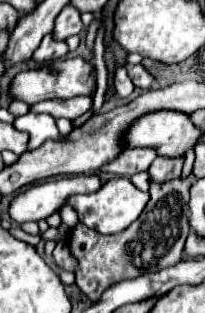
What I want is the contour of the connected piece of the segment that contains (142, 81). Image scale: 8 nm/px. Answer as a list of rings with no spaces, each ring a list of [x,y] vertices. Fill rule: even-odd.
[[[140,64],[138,66],[128,66],[128,76],[132,78],[134,86],[138,86],[142,90],[152,88],[152,84],[154,84],[154,76],[144,66],[140,66]]]

